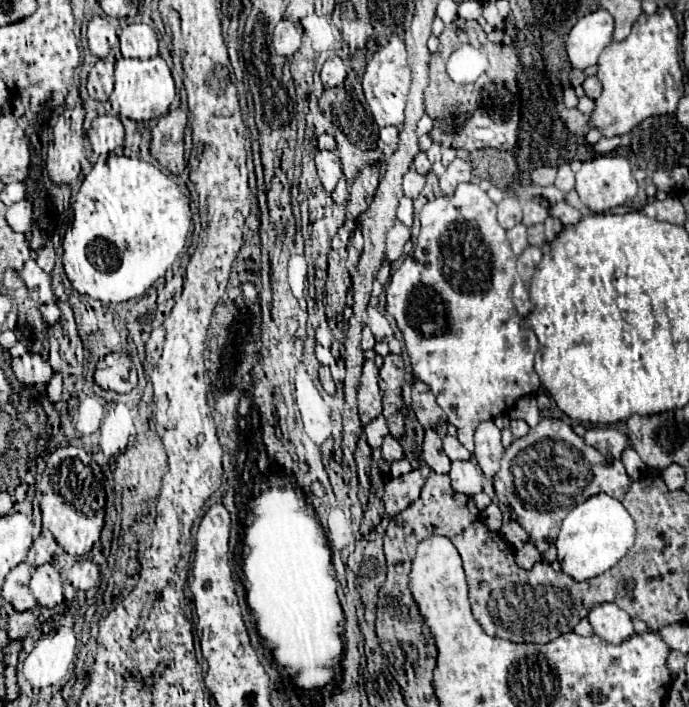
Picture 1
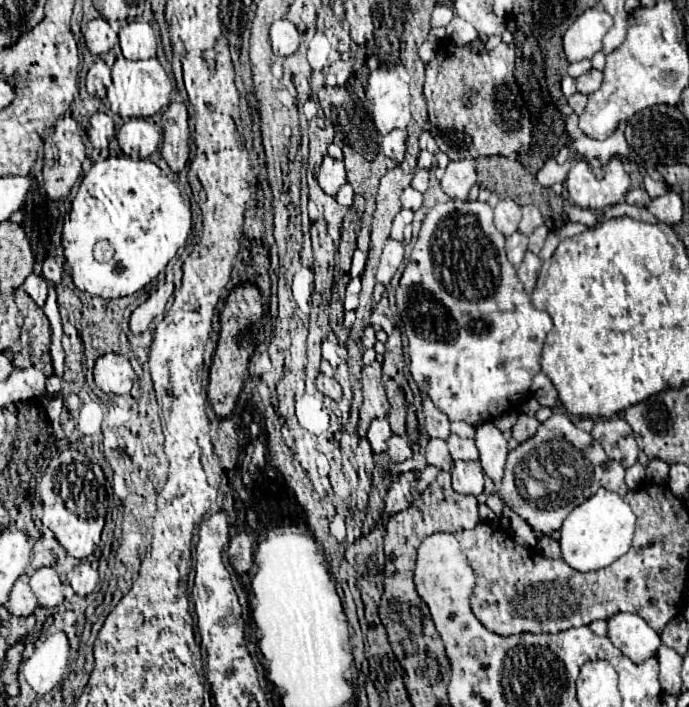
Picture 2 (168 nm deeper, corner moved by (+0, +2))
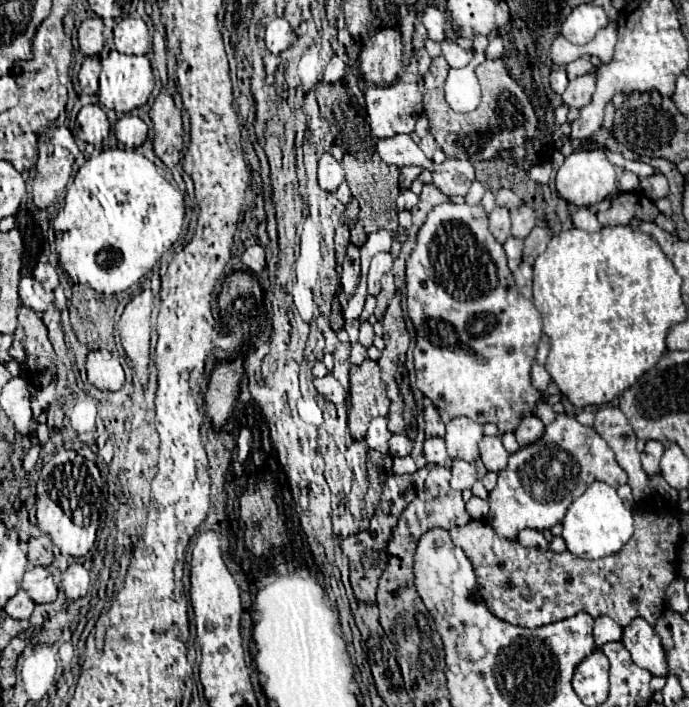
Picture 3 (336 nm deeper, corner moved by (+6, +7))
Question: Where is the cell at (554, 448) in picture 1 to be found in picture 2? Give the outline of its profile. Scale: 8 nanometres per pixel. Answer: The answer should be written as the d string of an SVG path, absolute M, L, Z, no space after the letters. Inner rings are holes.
M552 414L540 424L536 436L522 442L516 450L510 450L506 472L500 482L500 498L526 520L536 534L552 534L560 530L564 518L594 496L598 488L626 496L624 466L610 460L600 442L594 440L592 434L576 428L566 414Z

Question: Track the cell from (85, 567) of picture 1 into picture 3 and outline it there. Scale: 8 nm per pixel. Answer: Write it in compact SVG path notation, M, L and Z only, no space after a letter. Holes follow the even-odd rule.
M72 563L62 573L62 587L64 587L64 593L68 599L80 599L88 593L90 573L80 563Z

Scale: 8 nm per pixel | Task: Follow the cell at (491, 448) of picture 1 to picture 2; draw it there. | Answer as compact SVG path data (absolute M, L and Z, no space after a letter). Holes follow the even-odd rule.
M484 422L476 428L476 446L484 472L494 480L494 484L500 484L508 456L506 438L492 422Z

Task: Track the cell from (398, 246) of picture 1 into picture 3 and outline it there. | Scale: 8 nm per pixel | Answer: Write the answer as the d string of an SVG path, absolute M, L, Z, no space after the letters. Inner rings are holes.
M378 253L370 261L368 271L368 293L378 295L380 293L380 279L392 269L392 255L390 253Z

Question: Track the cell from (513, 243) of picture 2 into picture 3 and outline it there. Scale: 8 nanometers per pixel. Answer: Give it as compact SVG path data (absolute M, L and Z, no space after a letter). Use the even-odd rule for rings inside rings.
M508 237L504 243L504 251L508 255L508 267L514 271L522 261L522 241L516 237Z

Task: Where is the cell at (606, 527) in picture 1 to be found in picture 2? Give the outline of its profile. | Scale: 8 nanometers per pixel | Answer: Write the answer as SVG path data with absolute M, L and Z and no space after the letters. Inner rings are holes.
M600 488L592 498L576 506L564 520L560 538L562 558L578 572L604 568L628 552L634 536L634 524L636 516L632 508L616 492Z

